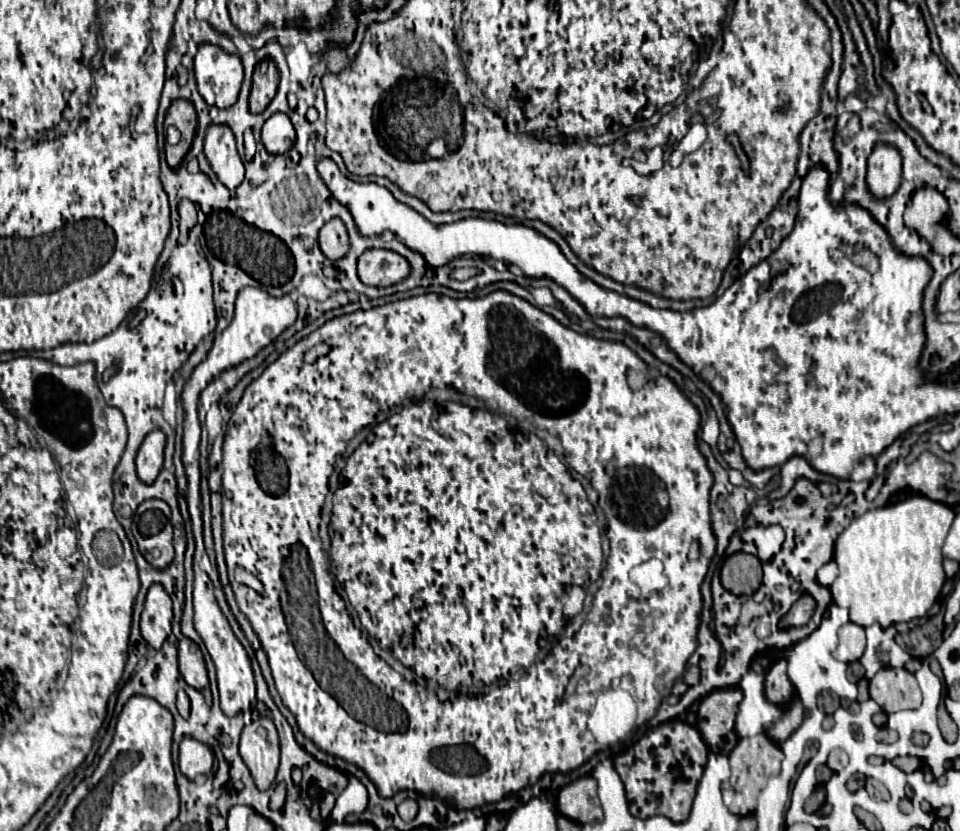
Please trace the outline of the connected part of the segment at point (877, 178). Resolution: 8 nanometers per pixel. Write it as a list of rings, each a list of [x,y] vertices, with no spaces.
[[[879,142],[867,158],[867,184],[877,198],[887,198],[901,184],[901,154],[895,146]]]

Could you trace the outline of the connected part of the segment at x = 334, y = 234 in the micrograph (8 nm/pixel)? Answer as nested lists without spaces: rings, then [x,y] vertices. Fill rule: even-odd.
[[[333,218],[321,228],[319,248],[329,260],[339,260],[349,252],[349,236],[341,218]]]

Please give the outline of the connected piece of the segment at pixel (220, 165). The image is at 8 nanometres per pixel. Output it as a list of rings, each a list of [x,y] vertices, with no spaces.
[[[209,124],[205,134],[205,156],[217,178],[229,190],[235,190],[243,182],[245,168],[237,154],[233,132],[227,124]]]

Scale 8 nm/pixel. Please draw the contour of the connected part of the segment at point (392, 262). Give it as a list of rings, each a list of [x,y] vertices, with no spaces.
[[[365,250],[359,258],[359,278],[363,284],[385,288],[405,280],[411,272],[409,262],[391,250]]]

